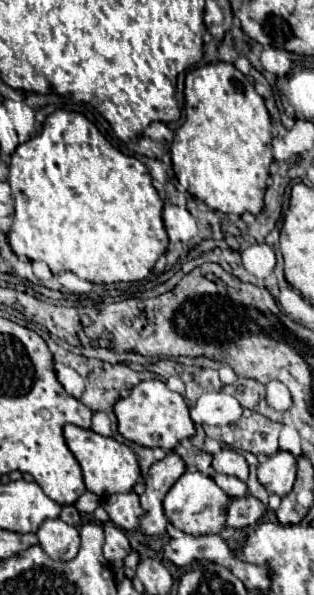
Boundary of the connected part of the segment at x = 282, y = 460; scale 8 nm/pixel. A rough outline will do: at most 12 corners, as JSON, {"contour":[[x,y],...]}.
{"contour":[[276,452],[258,466],[260,484],[286,496],[296,480],[296,458]]}

